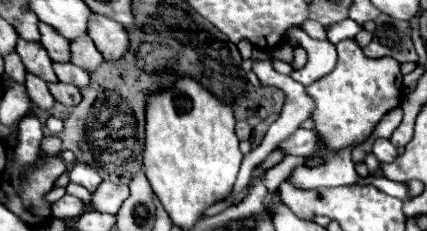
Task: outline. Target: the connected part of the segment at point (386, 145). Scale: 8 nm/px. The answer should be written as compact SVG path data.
M379 138L375 144L373 144L373 154L379 162L393 162L397 158L397 148L389 142L389 140L383 140Z

